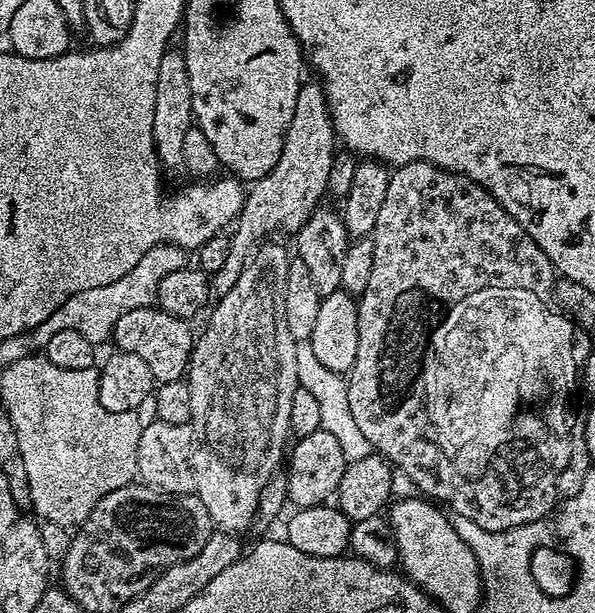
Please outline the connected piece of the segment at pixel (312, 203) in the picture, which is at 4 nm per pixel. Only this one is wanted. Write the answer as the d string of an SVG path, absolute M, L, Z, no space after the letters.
M311 80L301 84L298 99L294 99L294 115L290 115L290 127L284 136L278 163L274 163L274 167L262 179L251 182L240 216L234 222L228 254L219 262L223 269L232 269L234 283L238 283L238 275L242 275L253 253L269 239L275 238L272 237L275 233L295 235L323 202L320 200L328 189L328 180L332 177L332 156L338 150L338 138L336 128L332 126L324 86L319 80Z

